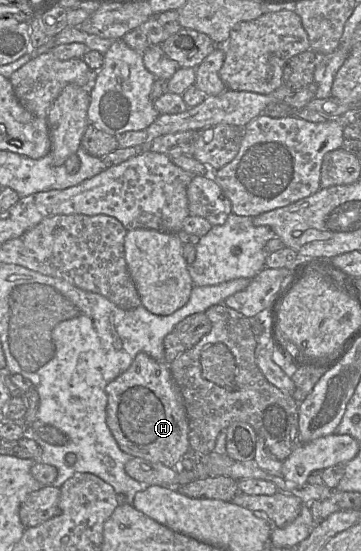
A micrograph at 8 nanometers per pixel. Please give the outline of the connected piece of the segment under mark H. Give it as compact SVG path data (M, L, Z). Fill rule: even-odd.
M140 352L126 371L107 384L106 393L106 423L120 449L133 457L162 463L167 467L179 467L182 456L190 449L189 422L183 399L168 364Z

